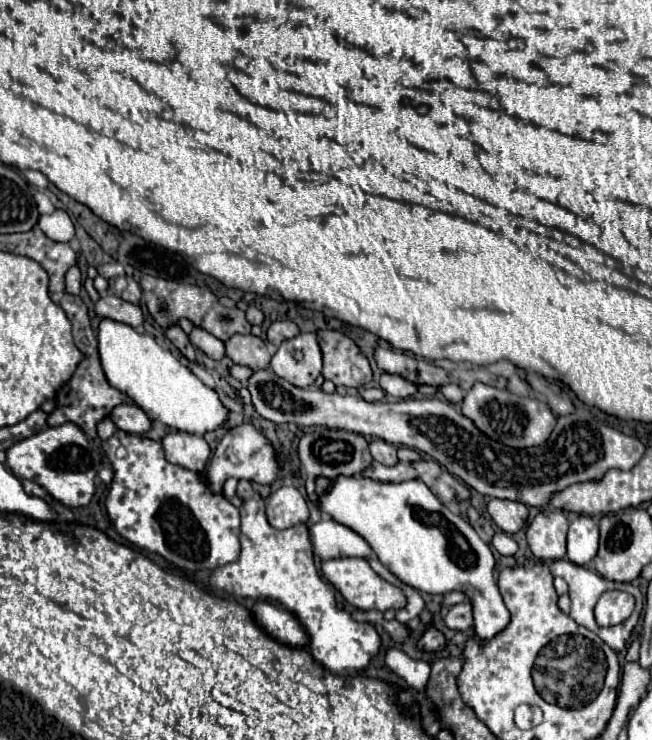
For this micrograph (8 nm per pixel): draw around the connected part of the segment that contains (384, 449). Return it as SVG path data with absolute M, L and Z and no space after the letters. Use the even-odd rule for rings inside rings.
M373 440L369 444L369 452L373 460L385 464L385 466L395 466L397 464L397 448L393 444L387 444L385 440Z

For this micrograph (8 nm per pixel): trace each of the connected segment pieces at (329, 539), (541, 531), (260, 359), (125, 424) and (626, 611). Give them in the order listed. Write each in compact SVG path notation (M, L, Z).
M331 518L319 520L309 530L313 530L313 534L309 534L313 552L321 560L343 558L343 556L357 556L357 558L369 560L373 554L371 546L357 532L353 532L351 528L339 524Z
M541 510L525 532L533 556L541 560L565 558L567 526L569 522L561 510Z
M235 334L227 340L227 356L241 366L249 366L253 370L269 368L271 354L265 342L253 334Z
M119 404L111 410L113 424L123 430L123 432L131 432L131 434L145 434L151 428L151 420L147 418L147 414L135 406L135 404Z
M609 590L599 598L595 606L595 620L599 626L621 624L633 612L635 598L621 590Z

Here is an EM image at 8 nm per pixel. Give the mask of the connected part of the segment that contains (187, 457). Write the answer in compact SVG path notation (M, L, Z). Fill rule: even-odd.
M169 432L163 438L163 448L165 458L171 464L189 468L193 472L203 472L211 456L211 448L205 438L187 432Z

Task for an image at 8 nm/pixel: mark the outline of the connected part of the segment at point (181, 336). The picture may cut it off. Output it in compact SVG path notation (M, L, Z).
M171 324L171 326L167 328L167 338L181 350L181 354L185 354L189 360L193 360L193 356L195 356L195 348L193 348L193 344L189 342L187 334L181 330L179 324Z

